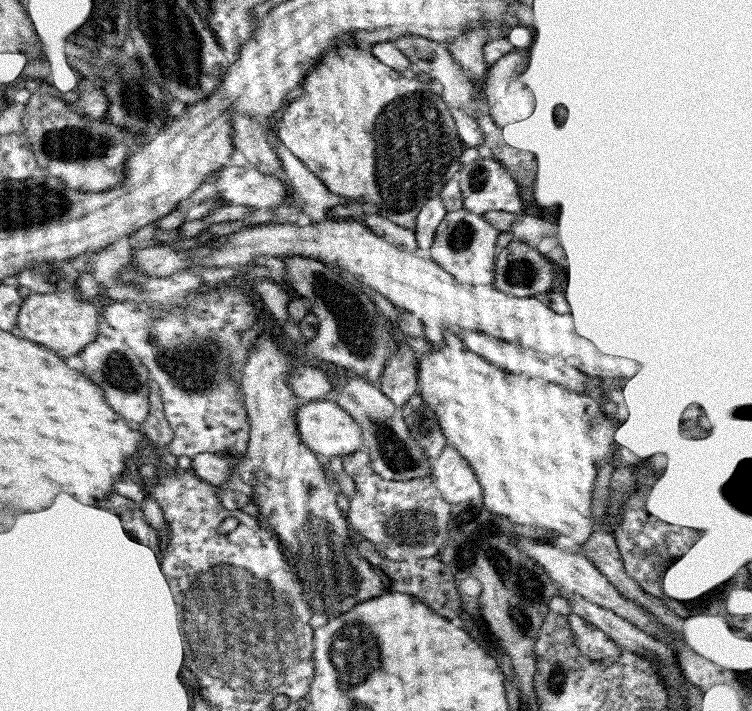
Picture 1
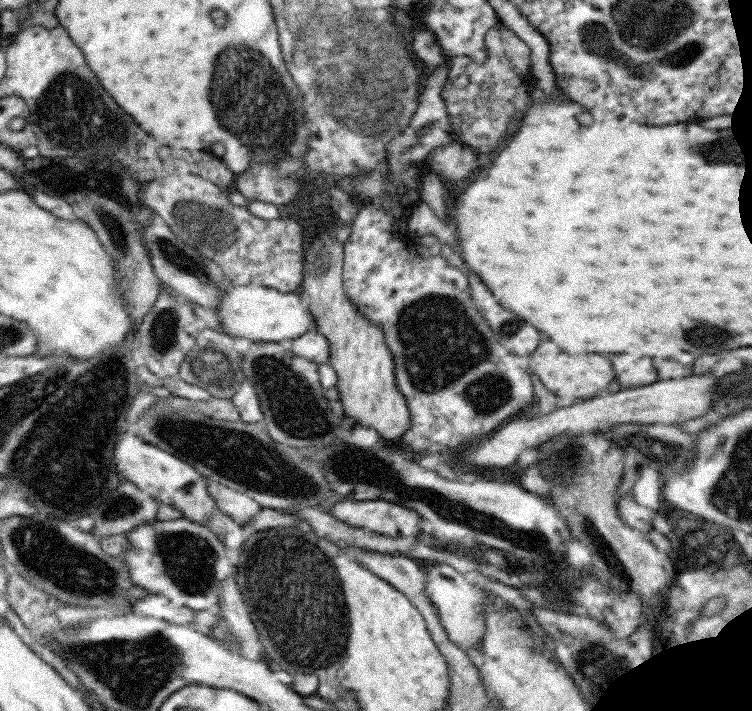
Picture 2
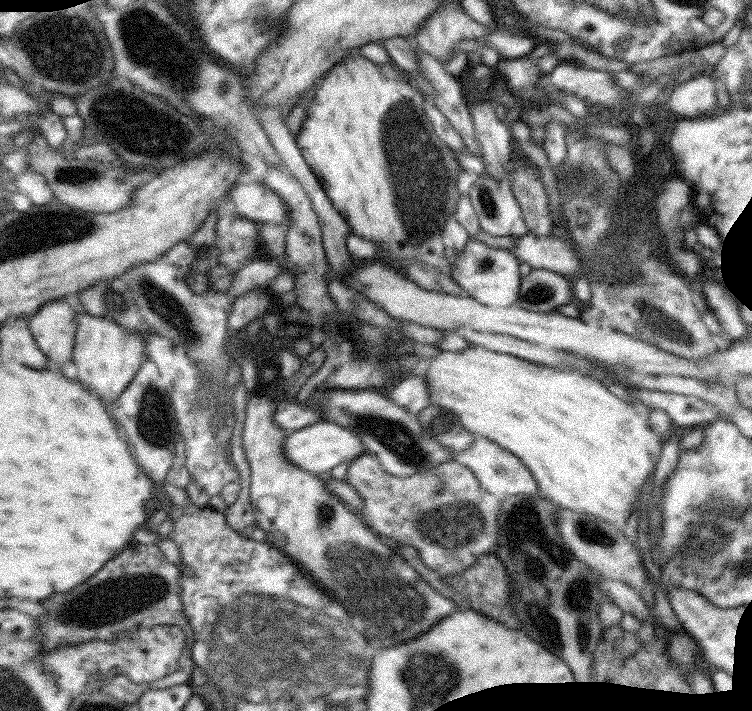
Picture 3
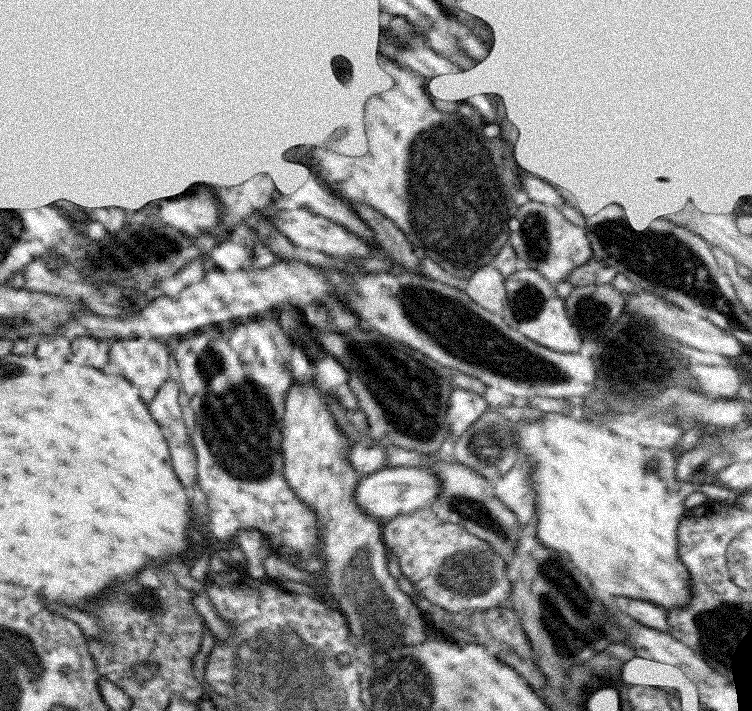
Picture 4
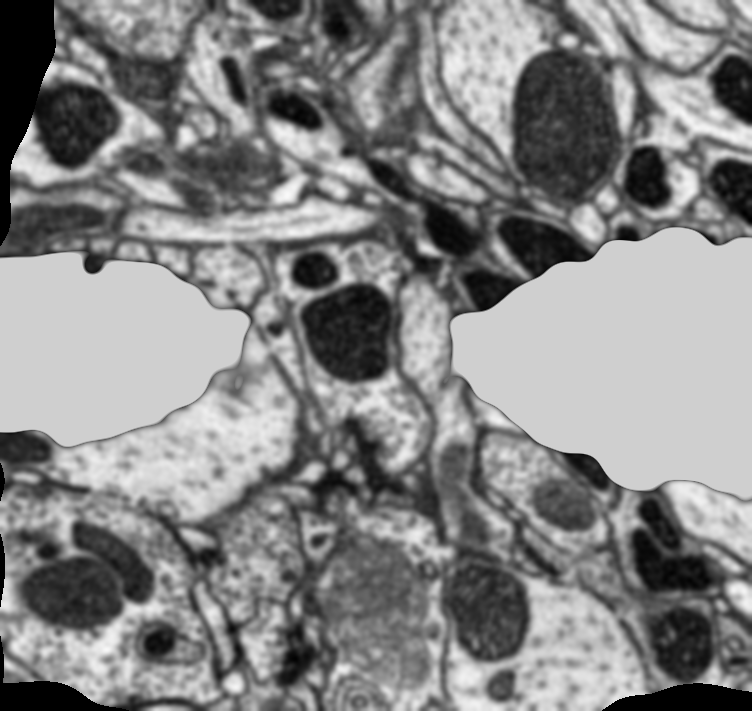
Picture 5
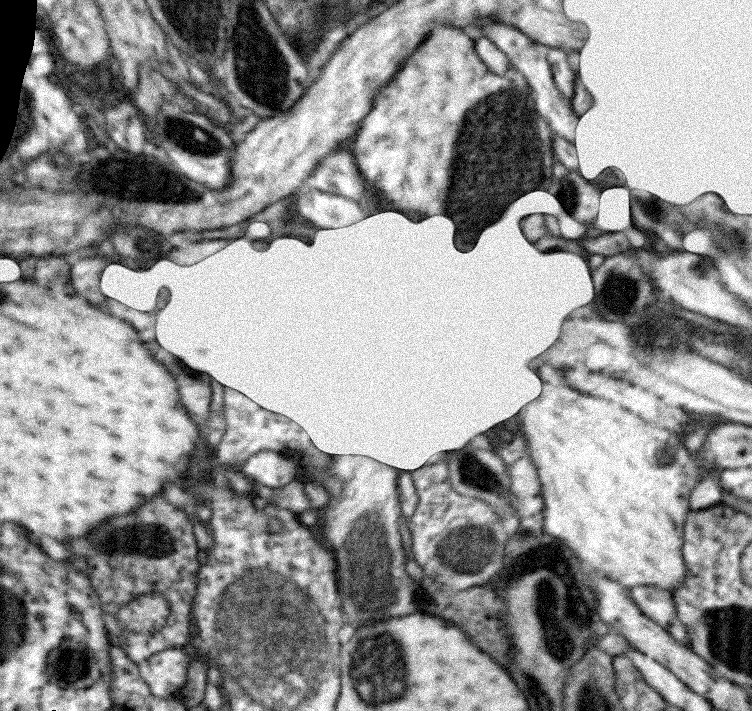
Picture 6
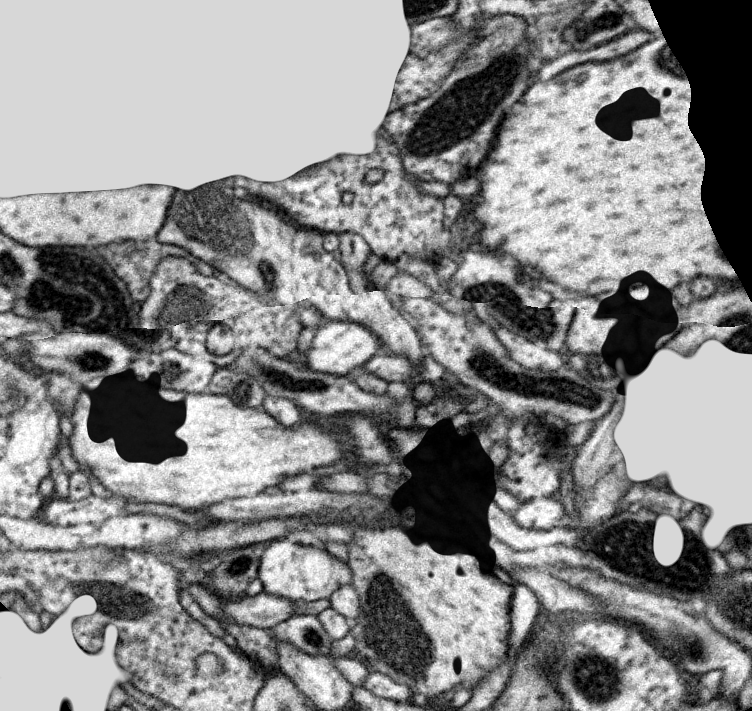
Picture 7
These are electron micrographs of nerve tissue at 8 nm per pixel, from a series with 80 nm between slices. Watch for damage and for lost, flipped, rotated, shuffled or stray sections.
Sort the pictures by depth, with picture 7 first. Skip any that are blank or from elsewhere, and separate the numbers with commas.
7, 3, 1, 6, 4, 5, 2

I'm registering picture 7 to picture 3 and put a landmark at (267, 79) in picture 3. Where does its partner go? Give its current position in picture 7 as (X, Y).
(568, 625)

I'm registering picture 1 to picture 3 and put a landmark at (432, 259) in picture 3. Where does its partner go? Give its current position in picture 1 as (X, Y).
(405, 225)

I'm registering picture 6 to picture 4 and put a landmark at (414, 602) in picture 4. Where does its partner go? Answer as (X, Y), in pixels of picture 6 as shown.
(413, 568)

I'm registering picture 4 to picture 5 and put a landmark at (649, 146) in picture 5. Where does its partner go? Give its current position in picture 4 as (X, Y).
(541, 209)

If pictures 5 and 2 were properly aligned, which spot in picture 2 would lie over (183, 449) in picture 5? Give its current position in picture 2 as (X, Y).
(582, 185)

